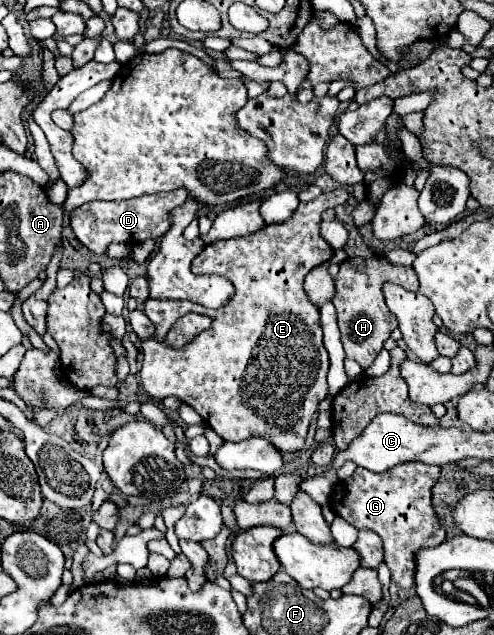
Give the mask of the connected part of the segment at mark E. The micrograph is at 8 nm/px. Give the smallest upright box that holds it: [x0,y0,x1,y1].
[139,190,349,456]

